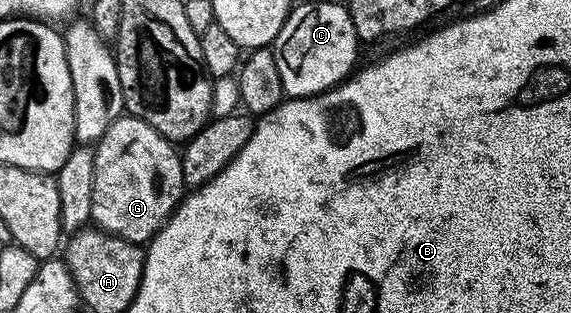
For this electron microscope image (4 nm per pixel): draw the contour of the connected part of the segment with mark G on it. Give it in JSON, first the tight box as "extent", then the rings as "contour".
{"extent":[91,116,187,244],"contour":[[[120,116],[115,119],[107,130],[103,132],[101,138],[96,141],[93,155],[95,156],[95,192],[91,199],[92,225],[108,234],[114,234],[115,237],[121,237],[125,241],[140,244],[148,243],[149,239],[152,238],[162,226],[164,226],[166,218],[177,209],[178,202],[181,201],[187,190],[184,182],[183,168],[181,167],[181,155],[178,147],[170,142],[168,138],[163,137],[159,132],[155,132],[155,128],[151,128],[151,124],[147,124],[143,119],[132,116]]]}

